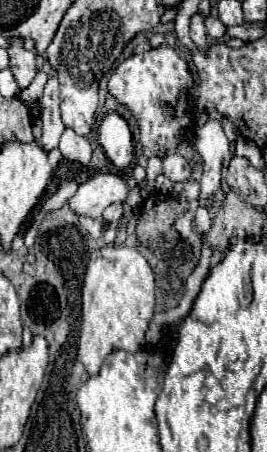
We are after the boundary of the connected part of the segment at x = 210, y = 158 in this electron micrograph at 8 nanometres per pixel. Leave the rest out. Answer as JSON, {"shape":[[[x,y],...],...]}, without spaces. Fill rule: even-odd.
{"shape":[[[209,118],[203,126],[195,130],[195,148],[203,156],[203,178],[199,180],[201,184],[199,206],[211,208],[213,194],[219,190],[221,162],[225,156],[229,156],[229,140],[219,120]]]}

